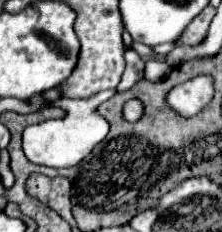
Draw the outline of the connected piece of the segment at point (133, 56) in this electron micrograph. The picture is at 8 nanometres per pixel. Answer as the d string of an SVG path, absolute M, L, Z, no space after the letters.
M127 50L125 52L125 62L127 62L127 68L125 68L123 80L117 86L117 90L129 90L139 78L143 78L143 66L145 66L145 62L143 62L143 58L135 50Z

